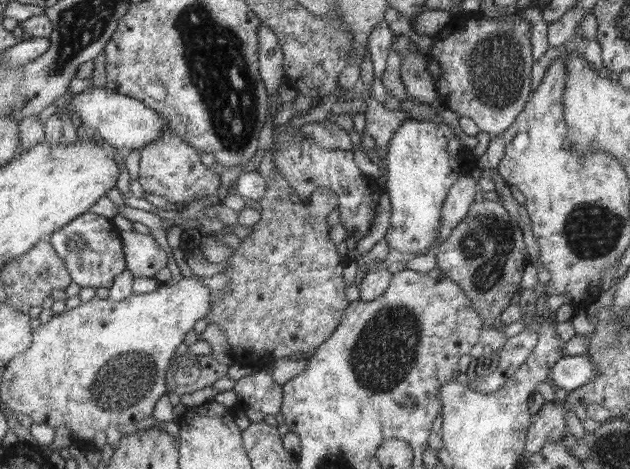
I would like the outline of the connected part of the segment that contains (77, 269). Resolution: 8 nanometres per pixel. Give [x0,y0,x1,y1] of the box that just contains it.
[49,212,126,288]

